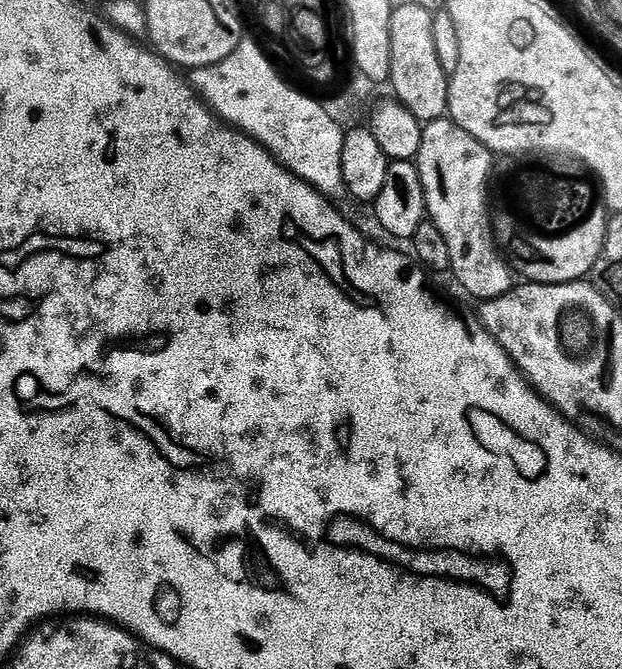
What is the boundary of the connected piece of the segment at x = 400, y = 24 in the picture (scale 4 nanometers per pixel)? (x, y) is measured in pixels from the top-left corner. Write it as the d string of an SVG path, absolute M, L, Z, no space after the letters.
M413 2L397 3L390 18L390 88L396 91L395 99L403 104L414 118L421 122L429 120L443 120L448 116L448 82L450 76L444 72L438 58L434 40L434 14L423 6Z

